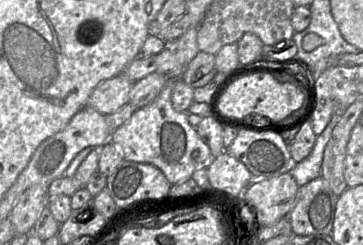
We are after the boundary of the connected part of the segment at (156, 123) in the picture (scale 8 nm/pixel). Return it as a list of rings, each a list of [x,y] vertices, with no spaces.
[[[167,80],[167,84],[155,100],[136,109],[128,121],[112,132],[109,140],[119,148],[124,160],[156,166],[171,185],[190,179],[197,168],[208,168],[211,159],[216,158],[200,138],[196,128],[189,123],[188,113],[178,112],[173,108],[173,81]]]

